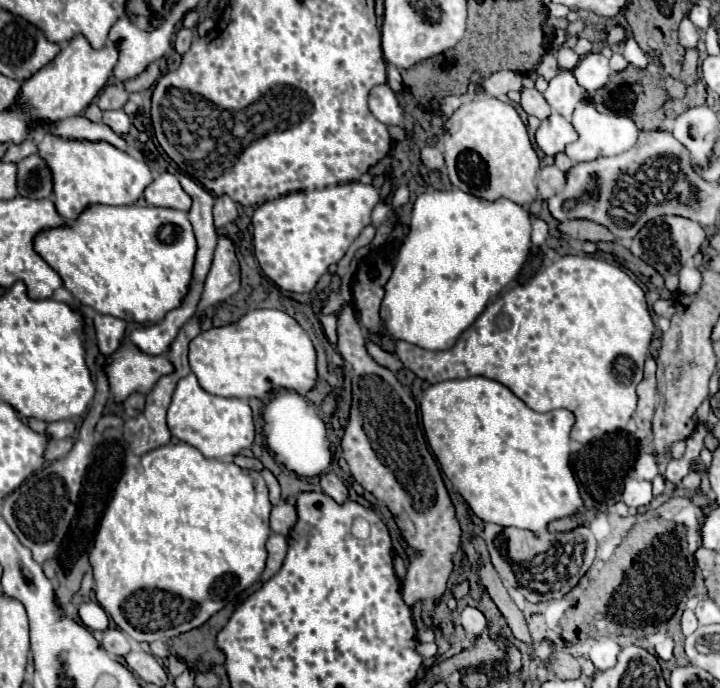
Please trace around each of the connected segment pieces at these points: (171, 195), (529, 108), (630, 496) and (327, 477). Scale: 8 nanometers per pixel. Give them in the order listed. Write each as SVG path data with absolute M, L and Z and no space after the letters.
M162 172L150 186L144 190L144 200L150 206L162 206L162 208L174 208L174 210L190 210L190 196L182 190L178 178L170 172Z
M522 88L520 94L522 94L522 98L520 98L520 106L522 106L522 110L524 110L526 114L536 116L536 118L540 118L540 120L548 118L548 114L550 114L550 106L548 106L548 102L544 100L544 96L542 96L536 88L532 88L532 90Z
M630 480L624 484L622 490L622 502L626 506L638 508L638 506L646 506L652 500L652 486L650 482L640 482L640 480Z
M336 472L320 474L320 486L322 486L322 492L332 496L336 502L344 502L348 498L346 484L340 480L340 476Z

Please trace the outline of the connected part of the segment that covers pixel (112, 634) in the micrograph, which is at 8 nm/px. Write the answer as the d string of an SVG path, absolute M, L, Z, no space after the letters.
M108 628L104 630L104 638L102 638L102 646L112 654L112 656L126 656L130 652L130 640L128 636L118 630L118 628Z

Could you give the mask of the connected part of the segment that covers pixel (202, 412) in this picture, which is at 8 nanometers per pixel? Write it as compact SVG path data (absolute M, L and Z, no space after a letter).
M192 372L180 378L176 384L166 422L174 438L198 448L206 458L234 456L240 450L250 448L254 442L254 420L248 402L242 398L222 398L208 394L198 386L198 380Z

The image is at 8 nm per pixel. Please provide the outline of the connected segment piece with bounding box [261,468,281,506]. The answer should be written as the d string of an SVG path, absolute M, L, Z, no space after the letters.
M264 468L261 473L269 488L270 502L273 506L275 506L279 503L279 501L281 501L281 491L279 483L268 469Z

